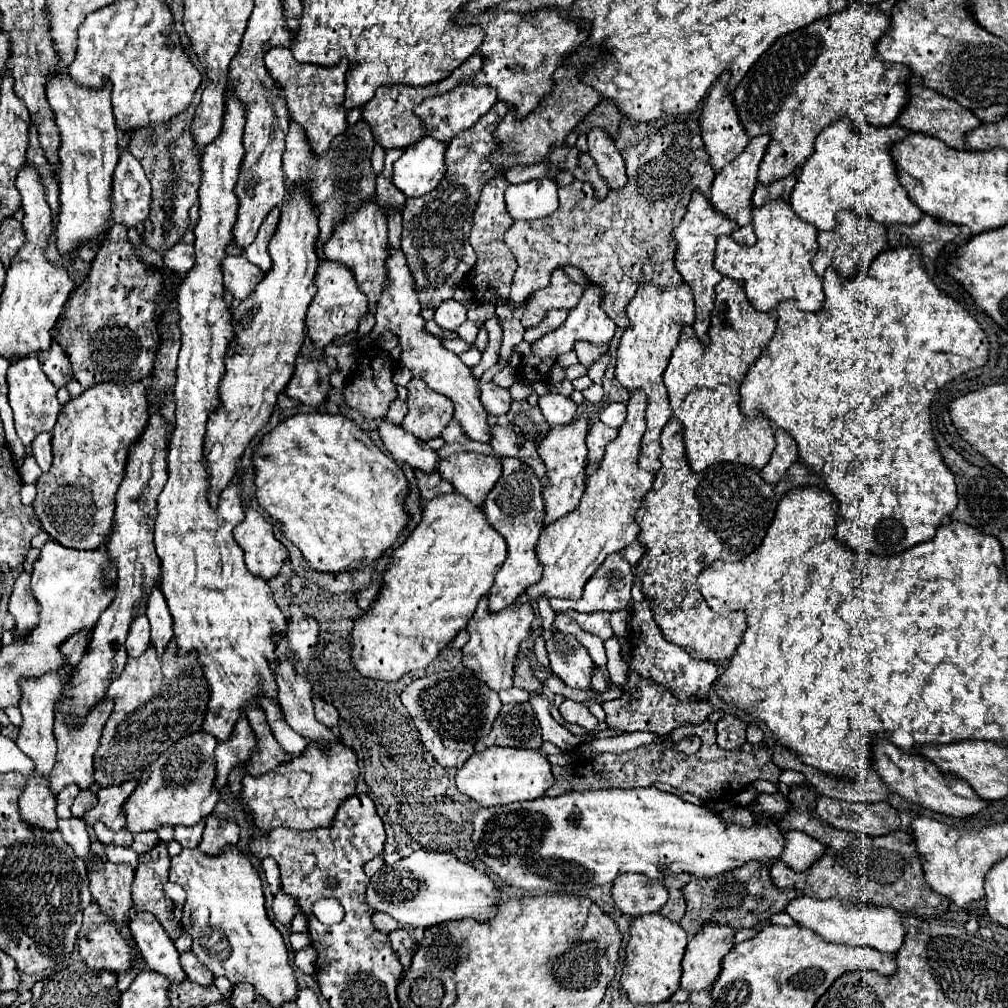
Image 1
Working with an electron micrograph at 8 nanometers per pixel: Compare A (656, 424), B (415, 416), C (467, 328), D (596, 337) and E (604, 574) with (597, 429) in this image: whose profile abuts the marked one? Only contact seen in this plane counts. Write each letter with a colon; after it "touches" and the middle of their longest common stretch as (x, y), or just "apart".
A: apart
B: apart
C: apart
D: apart
E: apart

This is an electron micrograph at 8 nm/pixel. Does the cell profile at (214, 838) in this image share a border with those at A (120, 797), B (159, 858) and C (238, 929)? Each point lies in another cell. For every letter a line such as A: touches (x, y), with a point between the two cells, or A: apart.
A: apart
B: apart
C: touches (217, 852)

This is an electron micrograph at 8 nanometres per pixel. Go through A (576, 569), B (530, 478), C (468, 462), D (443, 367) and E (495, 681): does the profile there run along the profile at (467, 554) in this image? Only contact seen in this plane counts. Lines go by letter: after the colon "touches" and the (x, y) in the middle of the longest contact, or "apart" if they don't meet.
A: apart
B: touches (504, 540)
C: touches (467, 498)
D: apart
E: touches (476, 608)

